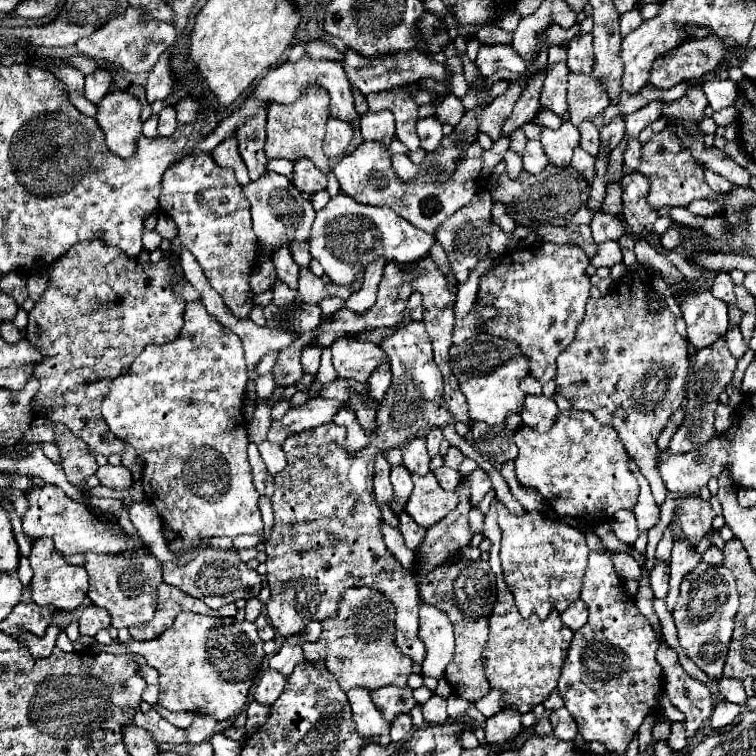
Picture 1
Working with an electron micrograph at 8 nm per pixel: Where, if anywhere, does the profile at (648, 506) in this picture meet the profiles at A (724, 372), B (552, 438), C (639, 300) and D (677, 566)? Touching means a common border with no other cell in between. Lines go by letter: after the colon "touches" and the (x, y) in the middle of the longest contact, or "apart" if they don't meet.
A: apart
B: touches (636, 481)
C: touches (646, 480)
D: apart

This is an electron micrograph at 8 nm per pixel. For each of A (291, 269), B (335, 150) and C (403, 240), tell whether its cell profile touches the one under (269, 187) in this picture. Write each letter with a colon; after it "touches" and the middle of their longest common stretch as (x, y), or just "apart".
A: touches (279, 249)
B: apart
C: touches (311, 227)

